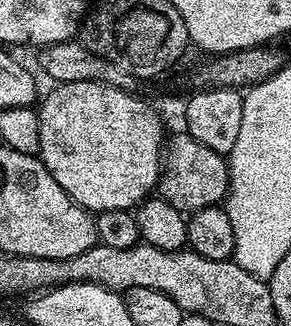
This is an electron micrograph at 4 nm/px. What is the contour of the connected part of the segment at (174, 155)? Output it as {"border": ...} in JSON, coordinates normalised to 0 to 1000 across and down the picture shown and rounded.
{"border":[[[619,402],[608,420],[581,417],[570,454],[557,469],[557,528],[543,543],[543,598],[584,623],[615,653],[656,660],[725,629],[756,629],[784,598],[784,497],[773,472],[749,463],[722,463],[722,451],[701,448],[663,426],[639,402]]]}

